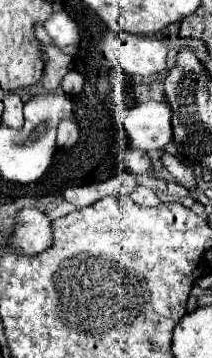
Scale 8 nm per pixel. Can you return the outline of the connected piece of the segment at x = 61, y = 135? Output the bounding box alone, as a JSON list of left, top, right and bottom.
[57,118,79,148]

